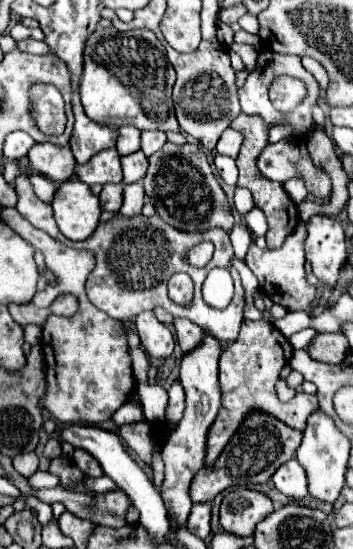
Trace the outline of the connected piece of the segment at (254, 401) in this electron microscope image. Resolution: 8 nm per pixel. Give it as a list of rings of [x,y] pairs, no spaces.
[[[243,321],[237,341],[227,345],[221,353],[221,359],[219,359],[221,409],[207,433],[205,467],[211,467],[211,463],[215,463],[215,459],[219,457],[219,453],[223,451],[223,447],[227,445],[231,435],[237,431],[237,427],[243,421],[243,417],[247,415],[247,411],[251,411],[251,409],[263,409],[263,411],[275,415],[277,419],[283,419],[283,423],[303,431],[307,417],[317,407],[315,395],[297,393],[291,401],[283,403],[283,401],[279,401],[277,391],[275,391],[275,383],[279,379],[279,373],[287,365],[291,355],[293,355],[291,343],[277,331],[275,325],[271,325],[267,321]]]

